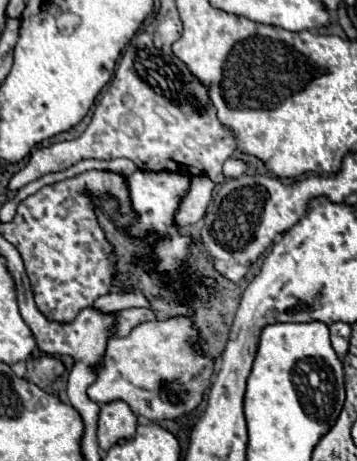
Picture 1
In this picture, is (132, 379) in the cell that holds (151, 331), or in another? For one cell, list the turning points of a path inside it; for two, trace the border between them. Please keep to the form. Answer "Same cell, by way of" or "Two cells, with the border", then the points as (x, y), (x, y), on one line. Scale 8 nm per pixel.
Same cell, by way of (146, 357)

